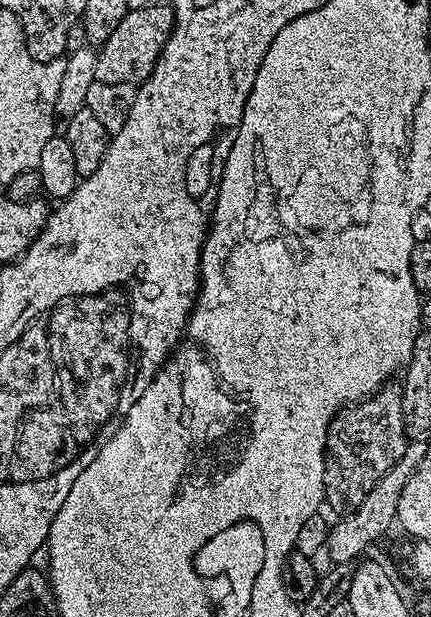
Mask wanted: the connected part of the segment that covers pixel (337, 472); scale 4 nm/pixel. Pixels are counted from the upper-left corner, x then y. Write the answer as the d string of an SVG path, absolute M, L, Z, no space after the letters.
M386 384L372 396L337 413L330 423L324 448L324 500L336 515L355 512L378 479L402 459L409 443L402 419L403 398L403 384Z

